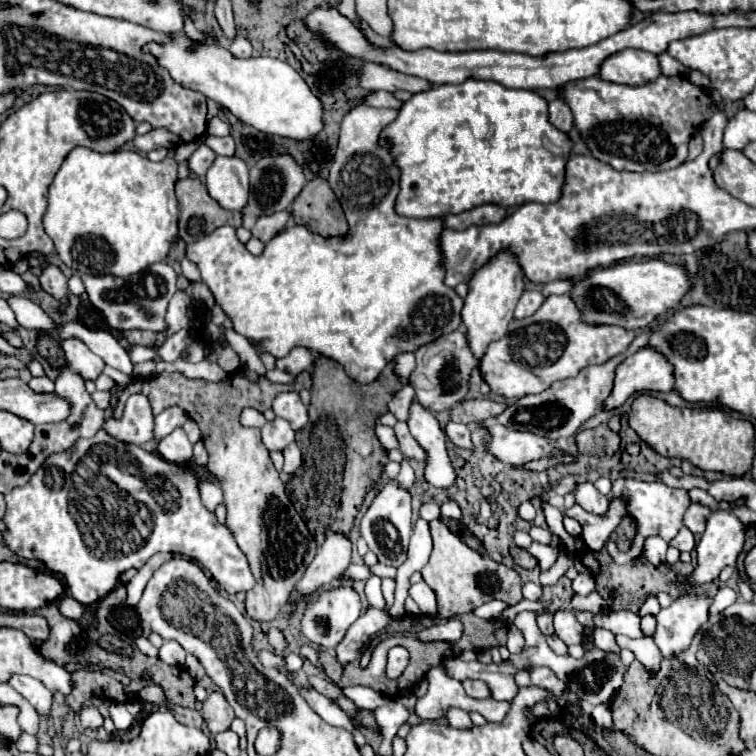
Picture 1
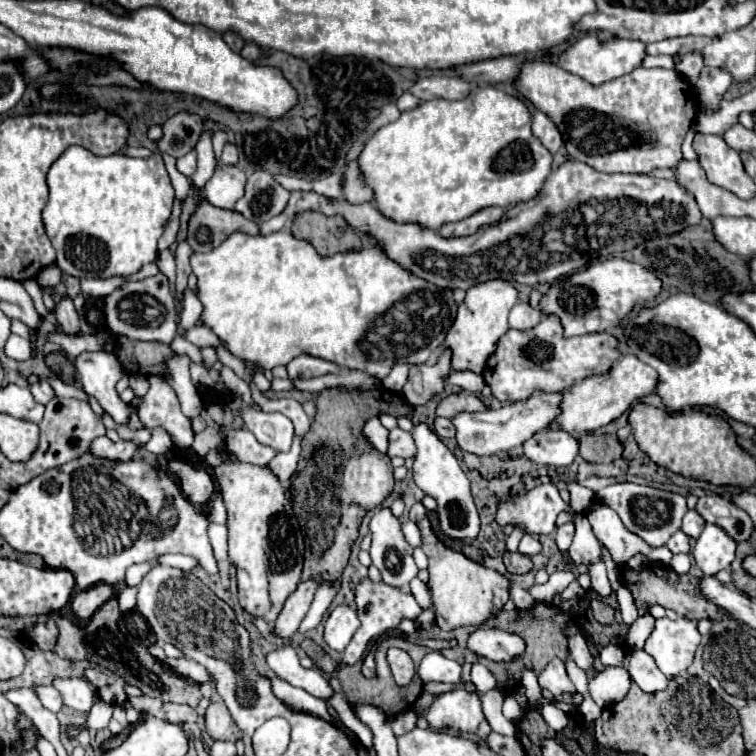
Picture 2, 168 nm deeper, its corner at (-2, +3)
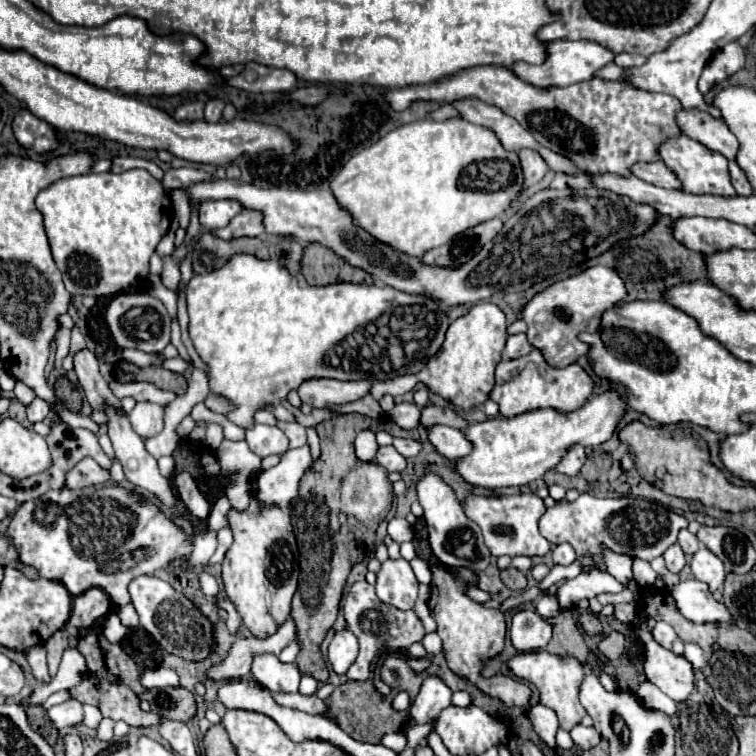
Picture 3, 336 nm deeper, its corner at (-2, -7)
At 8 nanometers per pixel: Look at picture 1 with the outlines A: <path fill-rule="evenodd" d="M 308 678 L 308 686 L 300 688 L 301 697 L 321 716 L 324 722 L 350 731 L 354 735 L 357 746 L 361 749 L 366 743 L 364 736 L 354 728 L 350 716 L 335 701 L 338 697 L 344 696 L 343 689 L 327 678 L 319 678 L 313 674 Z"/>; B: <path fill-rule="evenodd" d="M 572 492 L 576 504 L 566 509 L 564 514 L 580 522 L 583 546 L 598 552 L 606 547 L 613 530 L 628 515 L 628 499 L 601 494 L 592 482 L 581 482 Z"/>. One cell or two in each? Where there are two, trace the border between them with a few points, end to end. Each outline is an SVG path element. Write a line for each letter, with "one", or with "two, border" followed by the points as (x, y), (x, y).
A: two, border (308, 685), (312, 685), (319, 692), (334, 700)
B: two, border (609, 496), (606, 510), (601, 514), (588, 511), (578, 503), (576, 504)

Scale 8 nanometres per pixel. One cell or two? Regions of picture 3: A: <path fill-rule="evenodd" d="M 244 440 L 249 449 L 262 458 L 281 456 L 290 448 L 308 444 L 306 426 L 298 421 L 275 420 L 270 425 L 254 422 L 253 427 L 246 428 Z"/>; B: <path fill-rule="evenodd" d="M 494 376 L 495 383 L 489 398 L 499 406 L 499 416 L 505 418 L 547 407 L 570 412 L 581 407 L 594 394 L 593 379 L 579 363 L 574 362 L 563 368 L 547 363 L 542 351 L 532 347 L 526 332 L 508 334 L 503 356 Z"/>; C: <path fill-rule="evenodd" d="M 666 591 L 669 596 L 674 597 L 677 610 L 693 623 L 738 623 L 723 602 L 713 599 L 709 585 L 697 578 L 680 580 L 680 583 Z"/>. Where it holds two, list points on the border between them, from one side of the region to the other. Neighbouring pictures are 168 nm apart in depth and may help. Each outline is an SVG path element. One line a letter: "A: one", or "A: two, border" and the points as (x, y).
A: two, border (273, 424), (288, 438), (290, 447)
B: two, border (534, 348), (526, 354), (514, 358), (503, 355)
C: one

